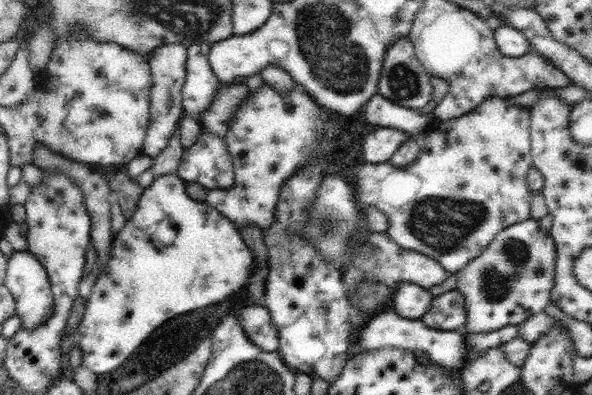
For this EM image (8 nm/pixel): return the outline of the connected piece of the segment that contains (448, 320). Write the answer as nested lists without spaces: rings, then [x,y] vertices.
[[[445,292],[431,300],[427,312],[419,318],[425,326],[435,330],[463,330],[467,322],[467,310],[461,292]]]

